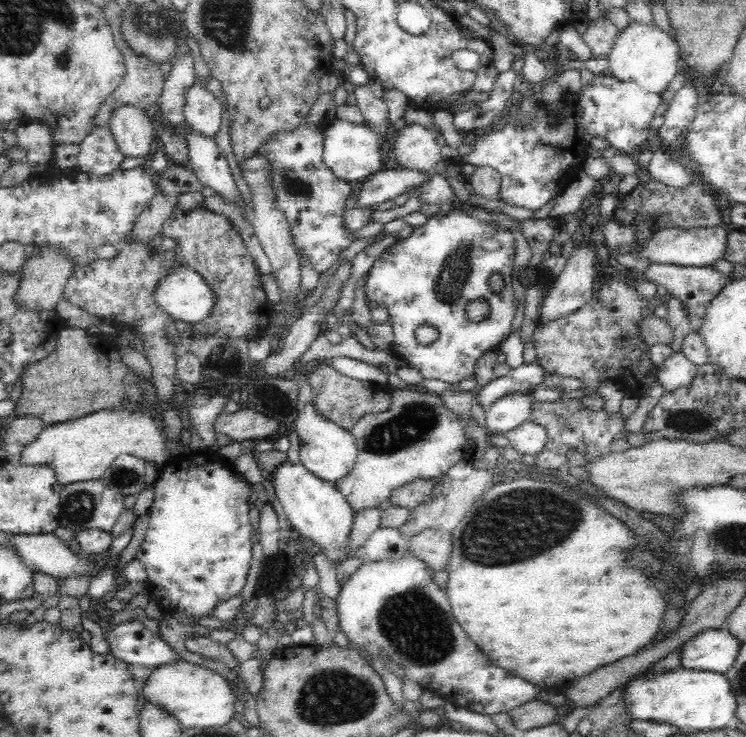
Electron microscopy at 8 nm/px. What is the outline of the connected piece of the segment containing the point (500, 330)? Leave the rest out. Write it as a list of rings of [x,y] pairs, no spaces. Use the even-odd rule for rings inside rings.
[[[460,202],[446,215],[430,216],[428,221],[415,228],[409,238],[399,239],[390,248],[384,250],[374,261],[364,280],[364,295],[368,306],[380,305],[388,311],[388,323],[394,333],[391,351],[402,360],[406,366],[415,368],[423,378],[442,380],[449,384],[456,384],[462,378],[474,374],[478,358],[485,352],[495,350],[495,347],[504,340],[517,309],[517,302],[512,291],[512,264],[514,264],[514,238],[512,232],[506,227],[480,222],[470,214],[472,206],[467,202]],[[492,239],[502,245],[494,252],[484,252],[480,244],[484,240]],[[498,273],[504,279],[504,286],[500,292],[490,290],[489,280],[493,274]],[[485,298],[490,305],[490,318],[479,323],[472,323],[466,319],[464,306],[470,300]],[[422,324],[431,324],[438,329],[439,335],[436,342],[428,346],[418,345],[414,330]]]

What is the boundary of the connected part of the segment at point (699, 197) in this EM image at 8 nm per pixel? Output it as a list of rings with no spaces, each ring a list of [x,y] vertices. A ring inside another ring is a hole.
[[[694,170],[694,180],[686,190],[668,188],[656,180],[648,184],[638,184],[630,194],[622,196],[622,200],[615,206],[613,218],[622,226],[634,226],[638,230],[636,238],[646,242],[654,233],[662,229],[698,229],[700,226],[714,228],[722,224],[722,212],[716,206],[716,190],[706,180],[700,180],[698,170]]]

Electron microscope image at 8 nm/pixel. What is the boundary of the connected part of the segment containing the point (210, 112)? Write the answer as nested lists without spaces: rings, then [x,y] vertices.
[[[194,80],[183,98],[183,125],[190,126],[204,136],[214,136],[222,124],[223,106],[218,98],[198,80]]]

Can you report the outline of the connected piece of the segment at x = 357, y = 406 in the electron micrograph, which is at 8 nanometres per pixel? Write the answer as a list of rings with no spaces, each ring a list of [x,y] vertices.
[[[327,361],[315,362],[310,366],[308,375],[312,392],[315,394],[315,411],[320,417],[324,417],[332,423],[336,423],[346,431],[350,431],[354,423],[366,412],[382,412],[388,410],[390,397],[388,389],[384,388],[384,402],[368,402],[372,398],[372,392],[378,392],[382,387],[375,383],[357,381],[340,374],[332,368]]]

